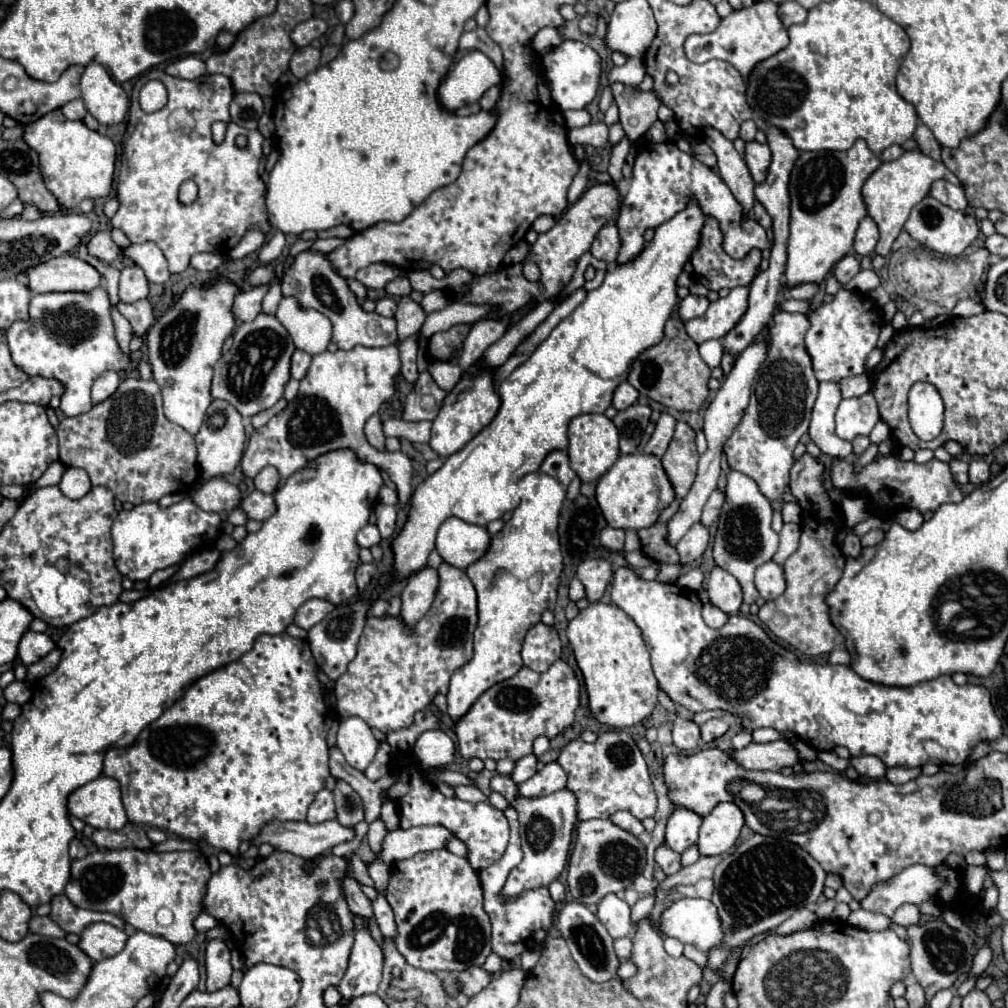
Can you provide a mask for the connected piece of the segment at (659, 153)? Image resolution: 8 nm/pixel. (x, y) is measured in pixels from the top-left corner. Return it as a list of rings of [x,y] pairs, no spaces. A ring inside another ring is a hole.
[[[646,143],[634,161],[630,191],[624,197],[618,215],[618,229],[622,237],[622,247],[618,255],[618,265],[630,263],[644,249],[644,231],[656,229],[658,225],[672,219],[678,211],[686,209],[686,205],[696,199],[702,213],[714,217],[720,223],[724,241],[722,249],[734,257],[742,259],[750,249],[770,249],[770,241],[766,231],[754,221],[742,221],[742,207],[726,187],[726,183],[704,163],[694,159],[692,155],[680,151],[674,143]]]

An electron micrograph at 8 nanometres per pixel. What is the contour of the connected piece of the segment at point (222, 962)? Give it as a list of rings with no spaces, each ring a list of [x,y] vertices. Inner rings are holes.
[[[212,939],[208,941],[206,947],[206,989],[218,991],[230,985],[230,975],[232,975],[232,965],[230,965],[230,949],[222,939]]]

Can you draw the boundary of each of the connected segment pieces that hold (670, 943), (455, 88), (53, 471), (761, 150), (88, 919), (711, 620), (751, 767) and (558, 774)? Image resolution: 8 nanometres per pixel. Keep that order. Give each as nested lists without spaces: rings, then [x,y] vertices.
[[[664,937],[664,949],[666,949],[668,955],[672,955],[672,957],[680,957],[684,945],[682,945],[678,939],[674,939],[674,937]]]
[[[470,51],[452,67],[452,71],[448,71],[438,89],[438,101],[446,111],[454,113],[464,105],[476,103],[492,85],[498,85],[498,67],[482,51]]]
[[[54,461],[54,463],[46,469],[46,473],[36,481],[34,489],[36,489],[36,487],[46,487],[46,485],[58,485],[60,479],[62,479],[62,475],[64,475],[64,471],[66,471],[66,467],[64,467],[60,461]]]
[[[750,141],[746,143],[746,155],[744,155],[744,161],[752,173],[752,179],[756,183],[762,183],[766,179],[766,173],[768,173],[768,167],[770,167],[770,161],[772,161],[772,153],[770,153],[770,147],[768,145],[760,145],[756,141]]]
[[[58,895],[52,901],[52,913],[50,919],[54,923],[58,923],[66,933],[82,933],[88,925],[104,921],[110,923],[114,927],[124,927],[124,921],[114,915],[114,913],[98,913],[98,911],[88,911],[88,909],[80,909],[74,907],[66,895]]]
[[[706,603],[706,605],[704,605],[702,615],[704,615],[706,625],[708,625],[708,627],[714,627],[714,629],[722,627],[722,625],[728,621],[728,615],[726,615],[722,609],[718,609],[716,605],[712,605],[712,603]]]
[[[786,739],[772,743],[750,743],[748,747],[734,751],[732,759],[748,771],[780,771],[782,767],[800,763],[796,749]]]
[[[552,761],[542,771],[538,771],[534,777],[520,783],[518,795],[532,799],[532,797],[542,797],[542,795],[554,793],[564,787],[566,787],[566,773],[562,773],[562,767],[556,761]]]

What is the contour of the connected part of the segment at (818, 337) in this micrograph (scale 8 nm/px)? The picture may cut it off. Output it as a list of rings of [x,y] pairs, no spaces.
[[[840,289],[830,303],[824,303],[812,311],[808,321],[810,329],[806,331],[804,347],[812,359],[812,369],[818,381],[840,381],[866,371],[866,357],[878,343],[882,319],[868,303],[864,303],[860,293]]]

